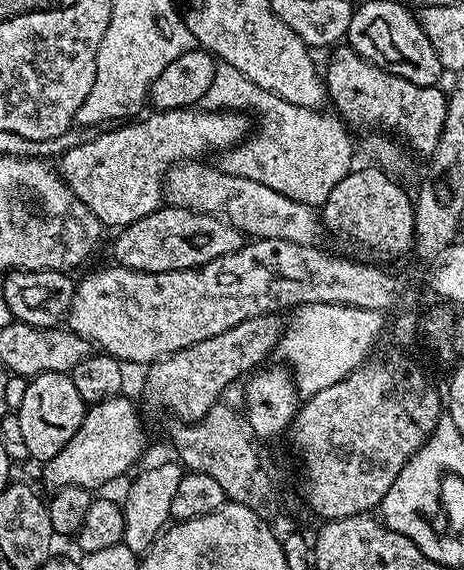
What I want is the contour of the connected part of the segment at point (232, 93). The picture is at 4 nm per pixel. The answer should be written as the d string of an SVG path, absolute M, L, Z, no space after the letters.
M221 62L217 66L203 106L210 111L243 111L254 117L254 130L248 138L219 156L220 170L234 177L258 181L258 185L266 185L282 197L320 209L332 195L334 185L354 169L349 128L339 118L323 115L325 112L315 107L296 105L254 85L234 65Z

